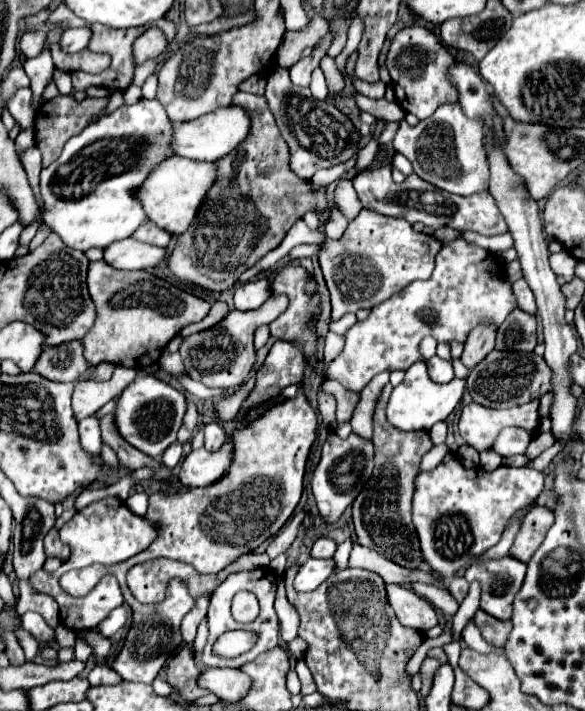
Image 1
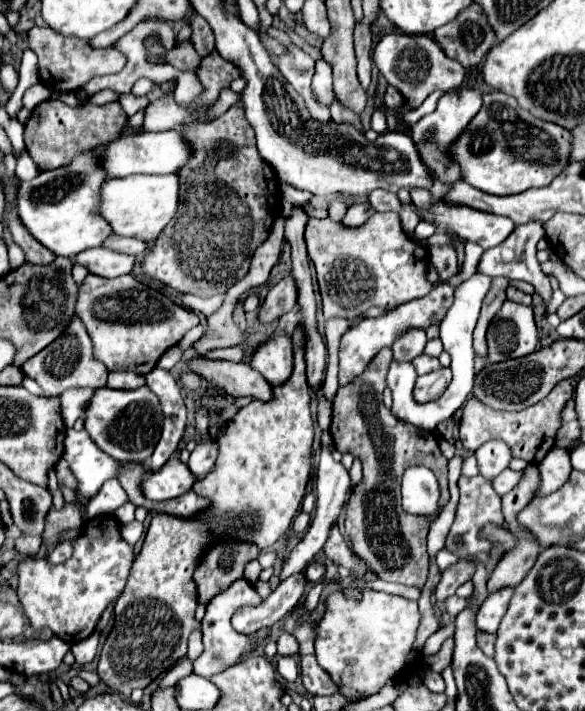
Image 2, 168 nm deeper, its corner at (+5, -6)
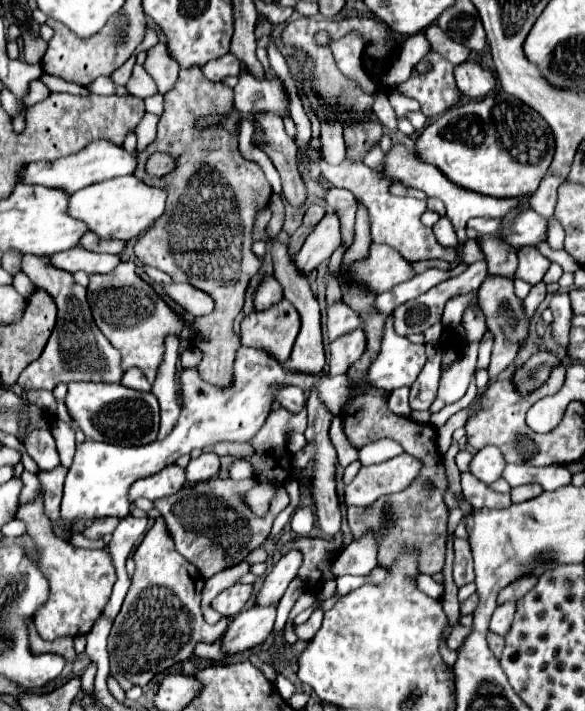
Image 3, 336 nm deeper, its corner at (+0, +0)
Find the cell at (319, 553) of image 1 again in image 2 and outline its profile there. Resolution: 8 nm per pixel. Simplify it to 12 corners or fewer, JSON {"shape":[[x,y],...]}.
{"shape":[[312,562],[306,578],[318,582],[324,578],[324,564]]}

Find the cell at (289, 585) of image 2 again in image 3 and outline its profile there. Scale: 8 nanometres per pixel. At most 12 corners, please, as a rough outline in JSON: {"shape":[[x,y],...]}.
{"shape":[[275,606],[245,608],[229,622],[227,656],[261,646],[273,630]]}

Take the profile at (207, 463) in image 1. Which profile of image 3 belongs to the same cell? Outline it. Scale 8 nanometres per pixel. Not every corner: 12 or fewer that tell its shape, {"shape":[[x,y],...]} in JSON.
{"shape":[[177,464],[137,480],[129,502],[165,498],[181,490],[185,470]]}

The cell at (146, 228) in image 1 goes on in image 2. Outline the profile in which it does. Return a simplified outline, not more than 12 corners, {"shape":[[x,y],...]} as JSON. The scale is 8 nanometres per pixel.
{"shape":[[112,236],[104,242],[116,252],[140,256],[148,242],[130,236]]}

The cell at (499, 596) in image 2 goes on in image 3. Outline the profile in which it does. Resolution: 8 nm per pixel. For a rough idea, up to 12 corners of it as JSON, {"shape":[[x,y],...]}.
{"shape":[[507,602],[493,612],[491,632],[505,636],[511,630],[515,604]]}

